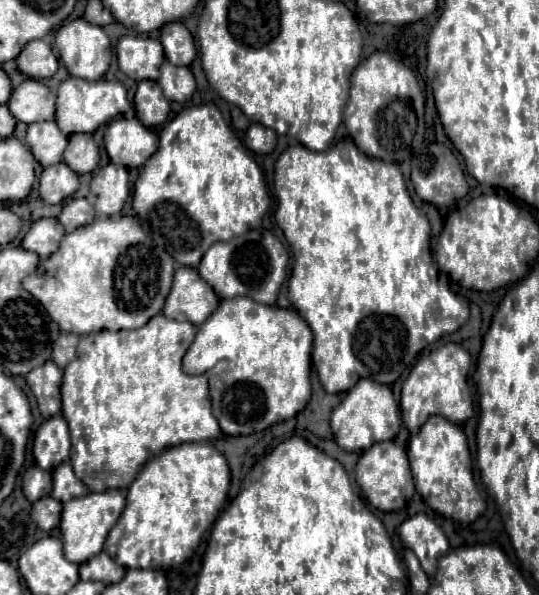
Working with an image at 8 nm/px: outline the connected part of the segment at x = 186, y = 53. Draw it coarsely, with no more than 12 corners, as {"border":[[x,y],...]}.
{"border":[[181,22],[161,28],[165,56],[189,66],[197,54],[191,32]]}

